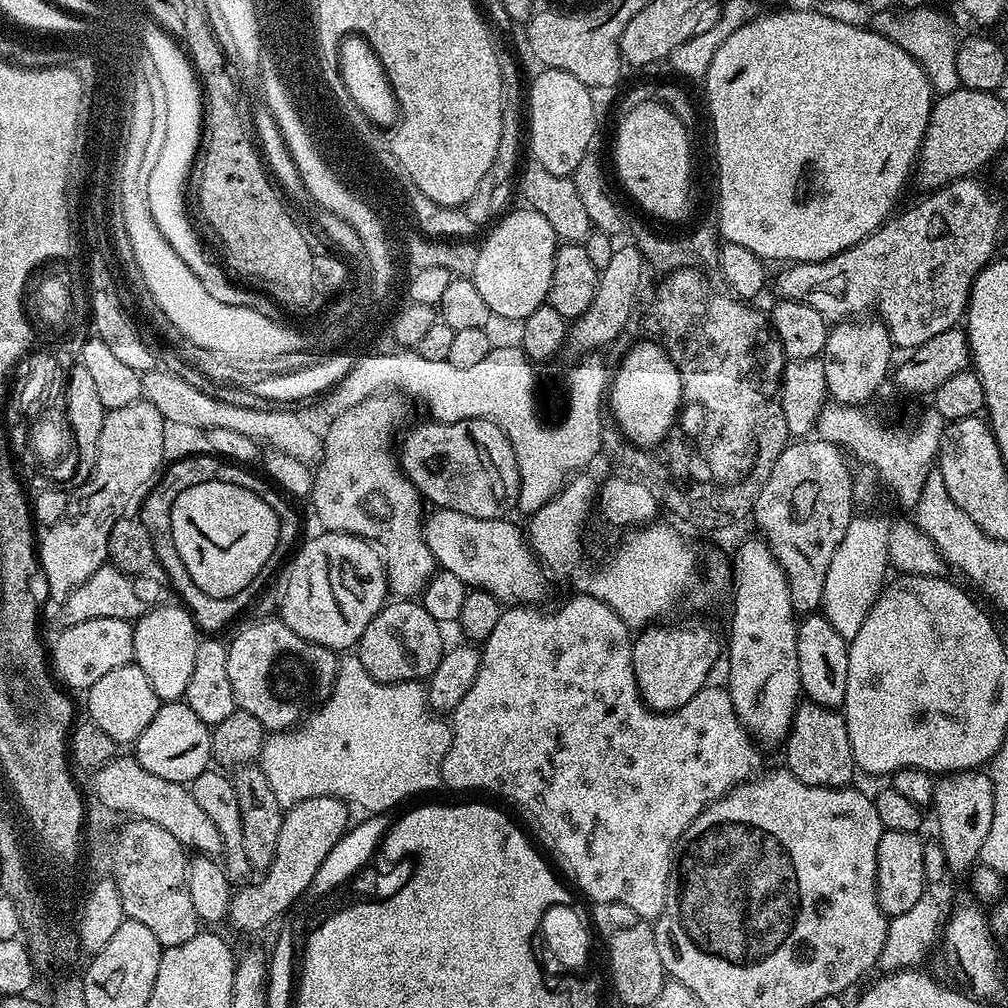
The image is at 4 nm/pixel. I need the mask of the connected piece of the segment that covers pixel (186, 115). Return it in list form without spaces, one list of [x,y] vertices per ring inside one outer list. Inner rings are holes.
[[[152,32],[148,36],[156,59],[156,68],[164,81],[158,84],[159,91],[167,90],[167,96],[162,98],[162,108],[167,113],[166,138],[158,141],[160,148],[156,152],[156,161],[151,161],[148,169],[148,197],[150,198],[150,214],[154,214],[154,222],[158,222],[158,230],[162,230],[162,238],[174,246],[174,254],[194,270],[194,274],[218,298],[218,302],[227,304],[243,304],[246,297],[240,288],[235,288],[228,281],[229,273],[223,267],[219,268],[214,261],[208,260],[208,252],[200,241],[198,233],[192,229],[189,209],[183,209],[180,203],[181,180],[185,168],[194,164],[196,152],[200,146],[201,123],[204,118],[204,102],[200,90],[200,81],[188,59],[185,49],[172,36],[160,36],[160,32]]]

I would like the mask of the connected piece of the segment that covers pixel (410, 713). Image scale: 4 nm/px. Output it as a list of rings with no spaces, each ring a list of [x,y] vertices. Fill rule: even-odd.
[[[356,654],[341,655],[336,665],[336,681],[325,699],[328,701],[295,730],[274,732],[265,739],[258,763],[266,774],[266,782],[270,782],[270,790],[274,790],[274,798],[278,798],[284,809],[306,798],[339,796],[365,808],[365,813],[384,814],[389,811],[387,808],[402,803],[407,796],[441,787],[442,762],[452,741],[449,721],[433,714],[429,707],[408,704],[408,700],[400,704],[400,700],[384,700],[384,696],[380,696],[380,700],[368,704],[368,679],[371,677]]]

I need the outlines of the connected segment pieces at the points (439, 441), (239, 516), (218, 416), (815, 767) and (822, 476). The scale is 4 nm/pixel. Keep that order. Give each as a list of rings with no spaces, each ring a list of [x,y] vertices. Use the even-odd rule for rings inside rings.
[[[459,420],[458,422],[450,422],[442,424],[439,422],[427,422],[428,424],[420,424],[413,432],[408,432],[404,436],[404,441],[398,444],[398,459],[400,461],[400,469],[404,471],[408,481],[420,491],[421,497],[429,505],[436,508],[449,508],[455,512],[466,514],[470,518],[486,518],[487,520],[498,520],[509,515],[508,511],[516,508],[516,499],[520,493],[520,475],[518,474],[518,462],[516,455],[512,449],[512,444],[506,438],[503,430],[495,424],[493,420]]]
[[[211,480],[178,494],[172,507],[172,533],[178,558],[186,562],[194,586],[214,598],[226,598],[252,588],[256,575],[277,555],[280,519],[258,494]]]
[[[153,370],[145,372],[140,377],[140,390],[143,399],[162,414],[162,418],[169,425],[181,424],[184,428],[221,428],[222,430],[235,430],[238,434],[246,434],[246,438],[257,442],[266,440],[275,451],[290,454],[290,458],[298,458],[298,462],[312,466],[319,461],[323,451],[324,442],[321,433],[315,432],[296,412],[276,412],[272,408],[239,408],[230,406],[221,400],[210,398],[202,394],[190,382],[186,382],[175,371],[160,372]]]
[[[801,702],[796,706],[792,719],[792,729],[782,751],[788,759],[787,771],[810,786],[823,788],[847,788],[853,783],[852,775],[857,775],[856,759],[852,753],[850,734],[846,730],[843,715],[835,708],[821,704]]]
[[[800,438],[789,442],[778,454],[777,460],[770,467],[769,476],[760,487],[751,514],[751,519],[756,520],[756,528],[760,531],[757,533],[768,543],[768,549],[786,574],[786,582],[792,595],[792,607],[800,614],[812,614],[821,607],[826,570],[830,570],[830,558],[834,558],[834,550],[838,550],[842,538],[846,538],[846,526],[850,526],[854,515],[851,496],[853,469],[848,468],[847,462],[844,461],[845,453],[839,445],[831,444],[828,440],[812,439]]]

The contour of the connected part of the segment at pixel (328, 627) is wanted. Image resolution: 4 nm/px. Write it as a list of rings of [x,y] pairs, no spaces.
[[[327,530],[319,534],[304,545],[301,543],[295,549],[296,557],[285,566],[280,576],[278,616],[298,638],[306,638],[323,648],[352,650],[370,620],[389,599],[388,575],[374,546],[362,538]]]

